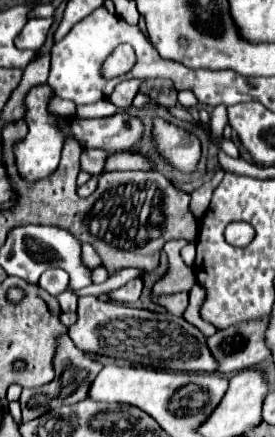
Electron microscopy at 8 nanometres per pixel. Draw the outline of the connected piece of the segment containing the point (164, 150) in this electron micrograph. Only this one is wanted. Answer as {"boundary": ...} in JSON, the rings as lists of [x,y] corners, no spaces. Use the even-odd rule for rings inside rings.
{"boundary":[[[154,119],[154,139],[160,155],[180,171],[194,171],[200,159],[200,141],[196,135],[164,121]]]}

